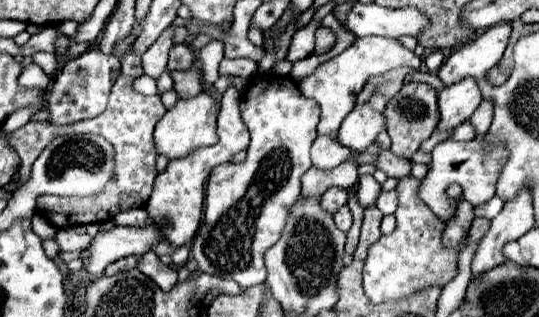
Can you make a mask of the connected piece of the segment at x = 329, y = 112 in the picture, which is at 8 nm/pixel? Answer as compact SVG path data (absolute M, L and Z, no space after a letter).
M380 36L358 38L340 56L324 62L324 64L320 64L318 70L312 76L308 76L306 80L302 80L298 84L300 90L302 90L302 94L308 96L308 98L314 98L318 102L318 106L322 108L320 124L318 124L318 134L328 134L328 136L336 138L336 132L338 132L342 120L354 108L354 100L360 94L360 90L364 88L366 80L370 76L384 74L384 72L400 68L400 66L410 66L410 68L418 70L420 58L414 52L410 52L408 48L404 48L398 40L380 38Z

